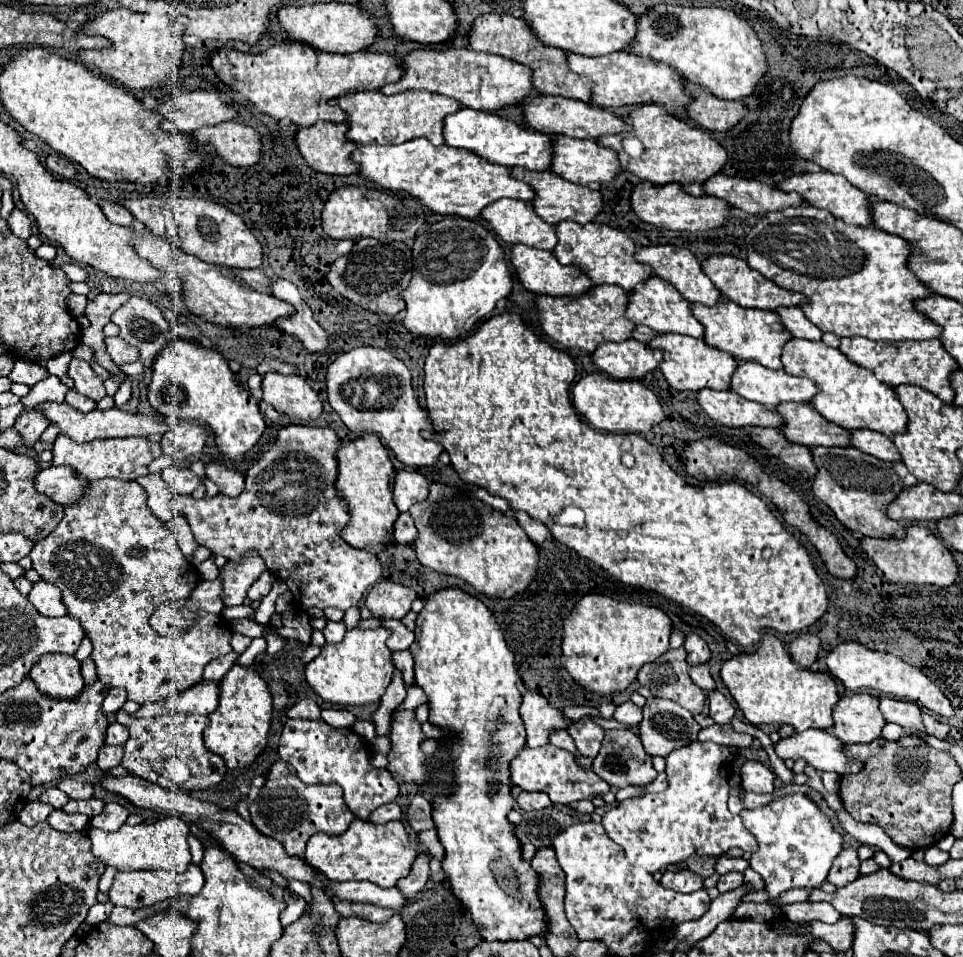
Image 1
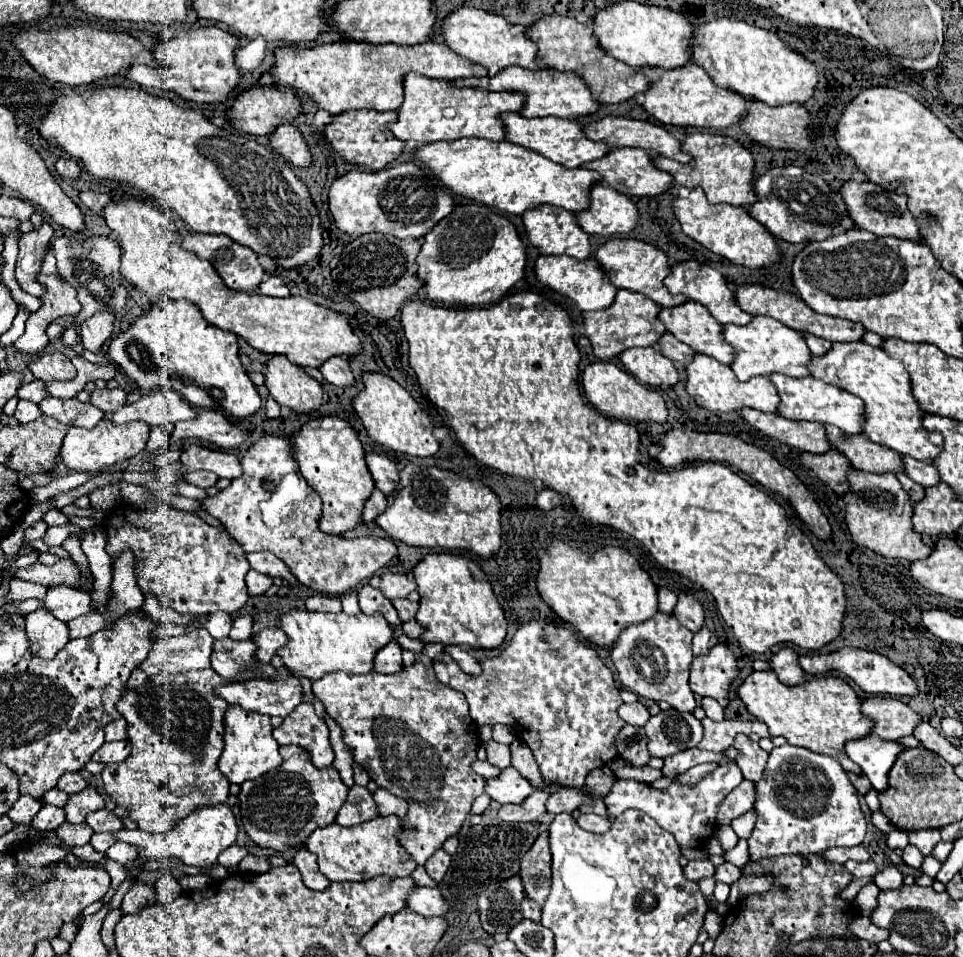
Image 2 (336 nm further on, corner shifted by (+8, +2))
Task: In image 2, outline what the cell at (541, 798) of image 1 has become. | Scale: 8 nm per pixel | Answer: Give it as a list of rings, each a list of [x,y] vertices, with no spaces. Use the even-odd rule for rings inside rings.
[[[535,790],[527,800],[523,800],[523,804],[503,804],[499,810],[499,818],[503,822],[533,822],[545,812],[547,798],[547,792]]]

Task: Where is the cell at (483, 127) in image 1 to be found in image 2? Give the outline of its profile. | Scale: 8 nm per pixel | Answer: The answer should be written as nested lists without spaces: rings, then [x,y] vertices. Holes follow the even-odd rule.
[[[507,112],[501,114],[501,122],[503,122],[503,130],[505,130],[505,140],[515,142],[523,148],[535,150],[541,156],[563,164],[567,168],[579,168],[583,162],[591,162],[597,160],[601,156],[605,156],[609,152],[609,146],[603,142],[593,142],[589,138],[585,138],[583,128],[573,122],[573,120],[563,120],[563,118],[525,118],[521,114],[515,112]]]

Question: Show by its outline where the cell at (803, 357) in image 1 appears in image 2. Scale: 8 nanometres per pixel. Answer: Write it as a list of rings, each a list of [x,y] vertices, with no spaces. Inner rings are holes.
[[[833,344],[823,356],[813,356],[809,362],[809,374],[817,380],[825,380],[841,390],[847,390],[863,400],[863,434],[899,454],[909,454],[917,460],[933,460],[943,446],[943,438],[937,432],[927,432],[921,426],[923,410],[911,394],[907,370],[901,362],[889,358],[881,348],[859,344]]]

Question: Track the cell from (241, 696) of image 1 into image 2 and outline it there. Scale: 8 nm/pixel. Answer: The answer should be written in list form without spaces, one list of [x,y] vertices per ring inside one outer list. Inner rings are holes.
[[[231,704],[225,712],[225,748],[219,758],[219,770],[229,778],[233,784],[243,784],[245,780],[255,780],[261,774],[279,768],[279,744],[271,736],[271,722],[265,714],[247,712],[239,704]]]

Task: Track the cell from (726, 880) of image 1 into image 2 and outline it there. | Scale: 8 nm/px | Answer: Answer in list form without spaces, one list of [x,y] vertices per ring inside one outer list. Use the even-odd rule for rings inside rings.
[[[723,862],[717,870],[715,870],[715,880],[717,882],[725,882],[725,884],[735,884],[741,878],[741,870],[737,866],[733,866],[731,862]]]

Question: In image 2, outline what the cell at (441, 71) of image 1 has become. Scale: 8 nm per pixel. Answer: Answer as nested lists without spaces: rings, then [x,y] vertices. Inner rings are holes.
[[[511,66],[501,70],[497,76],[481,76],[481,78],[459,78],[451,80],[451,86],[455,88],[483,88],[491,92],[519,92],[525,96],[525,104],[519,110],[519,114],[527,118],[543,118],[543,116],[555,116],[555,118],[577,118],[585,116],[597,110],[597,102],[593,100],[587,84],[573,72],[559,72],[559,70],[527,70],[521,66]]]

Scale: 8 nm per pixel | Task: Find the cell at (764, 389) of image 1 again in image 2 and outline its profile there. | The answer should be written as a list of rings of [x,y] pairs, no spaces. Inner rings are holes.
[[[771,374],[769,380],[775,384],[777,392],[779,392],[779,416],[787,418],[787,420],[811,420],[811,422],[821,422],[821,424],[833,424],[837,428],[841,428],[843,432],[849,434],[857,434],[861,432],[861,420],[863,420],[863,400],[843,392],[841,388],[835,388],[823,380],[815,380],[811,376],[807,378],[789,378],[783,374]]]

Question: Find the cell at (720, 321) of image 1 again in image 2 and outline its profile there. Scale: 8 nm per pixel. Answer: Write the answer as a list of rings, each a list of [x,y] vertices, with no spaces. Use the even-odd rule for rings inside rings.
[[[755,316],[751,324],[733,326],[725,324],[721,332],[723,340],[735,348],[735,360],[731,370],[739,380],[749,380],[751,376],[769,376],[771,372],[781,372],[791,378],[805,378],[809,376],[807,362],[811,360],[811,352],[803,340],[801,332],[787,328],[785,324],[777,322],[769,316]]]

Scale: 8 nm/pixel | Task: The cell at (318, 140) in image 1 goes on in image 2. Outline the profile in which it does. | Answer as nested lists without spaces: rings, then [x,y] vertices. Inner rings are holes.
[[[351,110],[351,112],[343,112],[343,114],[337,114],[335,116],[335,122],[327,124],[325,130],[323,130],[323,136],[325,140],[333,146],[333,150],[349,164],[357,164],[365,170],[383,170],[387,168],[387,164],[391,164],[393,160],[397,160],[403,152],[403,142],[397,140],[389,130],[387,130],[387,124],[389,122],[395,122],[397,120],[397,112],[377,112],[377,110]]]

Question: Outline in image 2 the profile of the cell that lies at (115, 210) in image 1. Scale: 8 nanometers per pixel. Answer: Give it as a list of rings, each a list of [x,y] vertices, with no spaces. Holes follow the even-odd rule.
[[[81,192],[79,194],[81,196],[81,202],[89,208],[89,210],[93,210],[95,214],[103,214],[103,208],[111,202],[111,196],[109,194],[103,194],[103,192]]]

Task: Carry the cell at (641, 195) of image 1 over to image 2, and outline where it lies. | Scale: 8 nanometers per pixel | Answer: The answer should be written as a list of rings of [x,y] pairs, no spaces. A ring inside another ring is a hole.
[[[693,188],[687,198],[677,196],[671,206],[673,206],[675,218],[681,224],[681,230],[689,238],[693,238],[699,244],[703,244],[705,248],[709,248],[713,254],[719,254],[719,256],[723,256],[735,264],[747,266],[747,268],[769,266],[771,262],[779,260],[779,256],[781,256],[773,234],[763,224],[753,220],[749,216],[747,208],[743,208],[743,206],[711,204],[711,202],[707,202],[701,188]]]

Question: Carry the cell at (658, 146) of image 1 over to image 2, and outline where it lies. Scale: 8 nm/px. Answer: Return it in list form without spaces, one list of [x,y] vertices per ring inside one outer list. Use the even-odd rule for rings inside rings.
[[[691,132],[681,142],[681,148],[685,154],[691,156],[691,162],[681,164],[663,156],[655,156],[653,164],[659,170],[665,170],[673,176],[673,182],[677,186],[695,188],[701,186],[705,190],[705,196],[713,204],[733,204],[733,206],[749,206],[757,200],[755,192],[751,190],[753,180],[753,158],[751,154],[733,138],[729,136],[717,136],[709,132]]]

